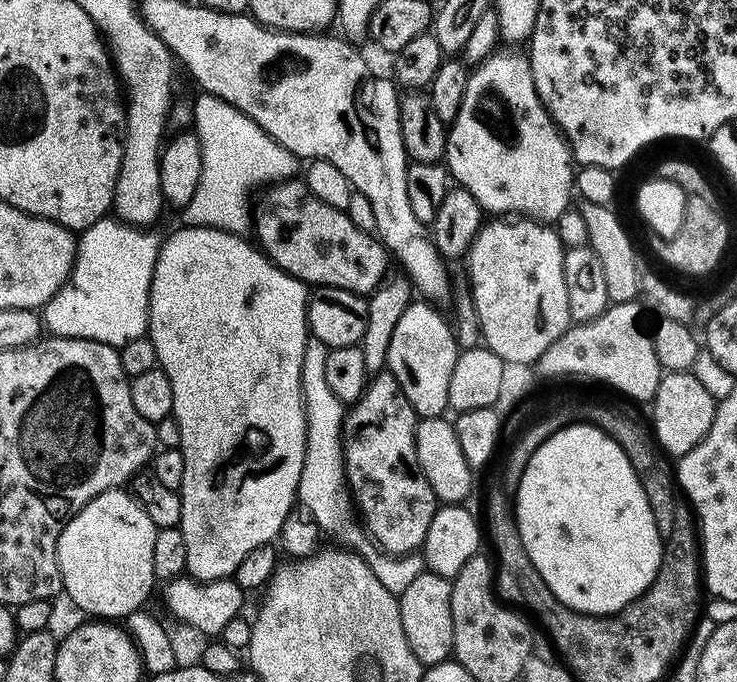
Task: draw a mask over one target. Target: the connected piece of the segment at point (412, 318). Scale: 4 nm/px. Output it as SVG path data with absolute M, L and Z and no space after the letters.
M428 302L409 304L406 314L402 314L394 329L388 351L387 371L394 374L398 386L402 386L402 394L406 394L410 406L420 418L445 415L450 374L454 374L454 362L458 355L453 325L445 317L444 321L436 308L439 307Z

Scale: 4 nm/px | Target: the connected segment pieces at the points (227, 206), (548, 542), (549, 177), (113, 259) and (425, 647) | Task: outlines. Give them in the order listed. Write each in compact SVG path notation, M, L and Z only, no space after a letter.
M200 94L197 97L197 100L191 101L191 127L202 146L202 174L198 178L198 190L194 190L194 198L190 198L188 205L182 209L183 223L185 225L197 224L207 228L221 228L237 234L247 233L247 228L248 231L250 228L248 191L251 188L259 189L261 186L268 186L273 182L295 177L298 158L281 144L276 144L274 138L270 138L266 134L266 130L262 130L262 126L258 126L258 122L254 122L249 116L242 114L242 110L230 106L230 102L207 94Z
M572 422L567 425L569 428L560 428L557 432L553 431L541 442L534 450L533 456L529 458L528 465L524 472L519 473L518 480L520 485L516 488L516 520L514 526L522 534L522 546L526 546L526 554L530 554L530 562L542 574L546 586L560 601L565 608L573 608L586 614L595 616L608 616L611 612L621 612L627 604L634 601L656 580L656 575L660 569L660 558L662 555L662 537L655 525L654 514L651 513L650 503L647 502L646 494L642 488L642 476L630 466L630 458L610 438L595 424L585 424L583 422Z
M508 46L502 48L492 51L469 71L461 108L448 128L446 167L459 187L478 198L485 213L527 214L533 220L554 222L574 200L572 150L538 98L527 55L523 51L511 52Z
M105 218L94 222L79 233L76 260L68 281L48 299L42 309L42 324L51 335L82 338L109 344L119 350L126 342L145 335L148 330L148 295L154 272L154 262L160 249L161 237L152 230L135 228L122 220Z
M421 570L418 578L406 586L406 590L399 593L400 617L402 618L402 630L406 630L406 642L410 642L410 650L414 650L414 658L425 666L443 664L452 656L452 643L454 642L454 618L450 618L450 594L452 582L449 577L439 576L437 572Z

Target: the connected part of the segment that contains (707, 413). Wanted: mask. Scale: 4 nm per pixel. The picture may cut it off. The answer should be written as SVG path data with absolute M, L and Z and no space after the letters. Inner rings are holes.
M668 372L660 379L657 392L650 401L652 420L650 427L657 444L669 457L679 458L697 444L712 424L718 401L698 382L698 378L687 372Z

